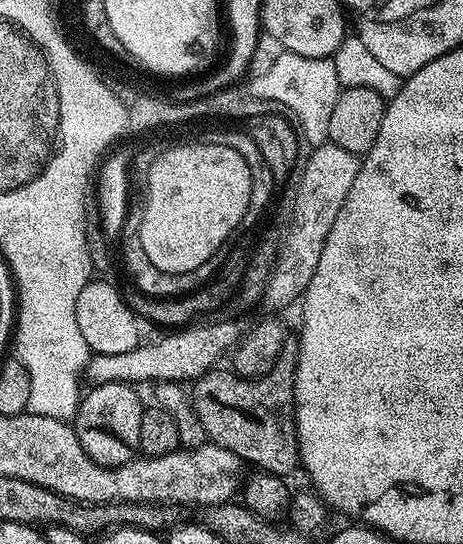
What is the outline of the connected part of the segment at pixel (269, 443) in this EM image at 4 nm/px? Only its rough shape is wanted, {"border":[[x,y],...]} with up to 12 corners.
{"border":[[298,341],[265,376],[193,386],[214,445],[268,474],[301,466]]}

